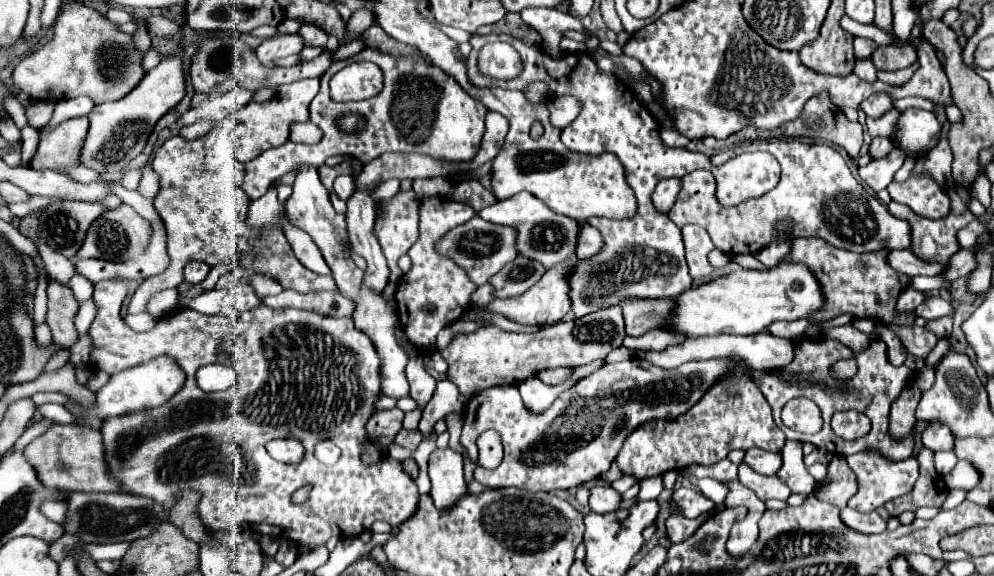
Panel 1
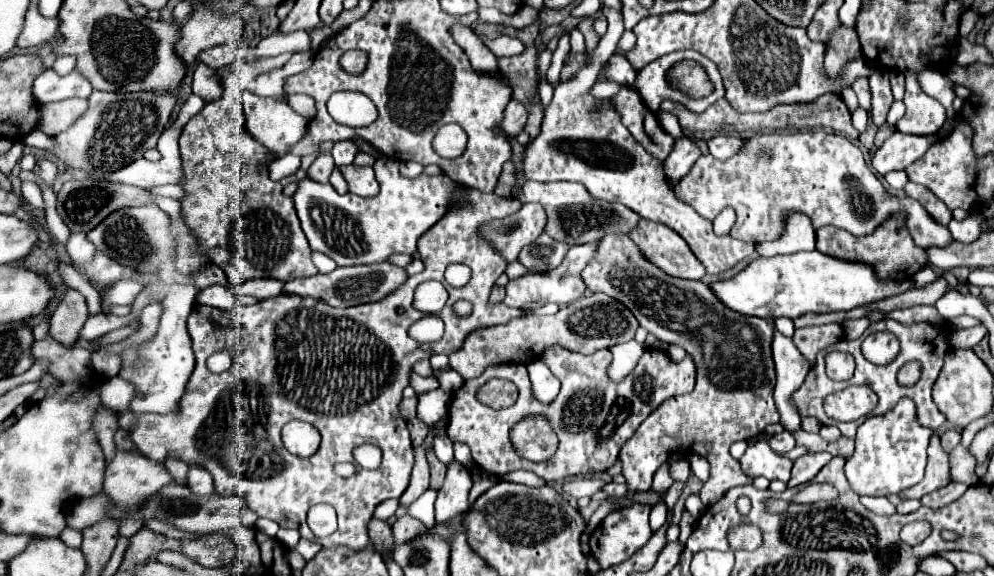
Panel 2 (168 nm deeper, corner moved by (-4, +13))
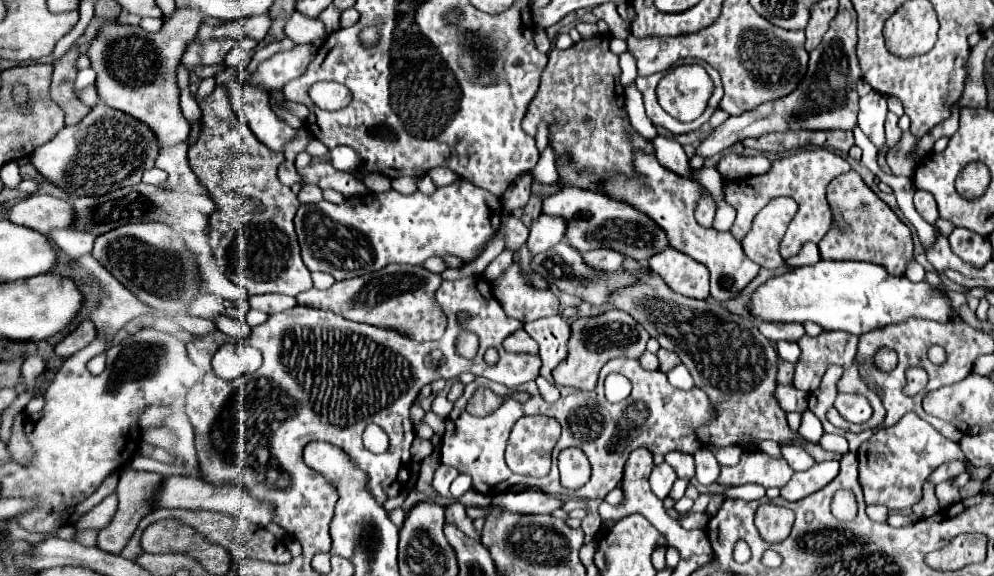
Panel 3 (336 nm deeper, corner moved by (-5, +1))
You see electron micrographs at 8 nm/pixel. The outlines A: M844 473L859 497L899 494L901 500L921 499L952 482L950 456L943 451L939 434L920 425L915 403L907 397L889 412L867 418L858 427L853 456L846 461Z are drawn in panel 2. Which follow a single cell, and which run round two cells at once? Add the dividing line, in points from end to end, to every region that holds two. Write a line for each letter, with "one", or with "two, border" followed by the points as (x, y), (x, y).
A: two, border (933, 432), (927, 444), (927, 458), (923, 476), (919, 481), (898, 493)

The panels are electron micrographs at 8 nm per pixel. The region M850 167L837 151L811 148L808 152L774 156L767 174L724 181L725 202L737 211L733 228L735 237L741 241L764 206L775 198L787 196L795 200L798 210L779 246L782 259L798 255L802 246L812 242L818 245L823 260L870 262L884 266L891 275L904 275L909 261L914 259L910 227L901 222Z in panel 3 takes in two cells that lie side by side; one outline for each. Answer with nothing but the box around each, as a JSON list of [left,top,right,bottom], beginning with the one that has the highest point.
[[723,148,850,259],[818,169,914,275]]

